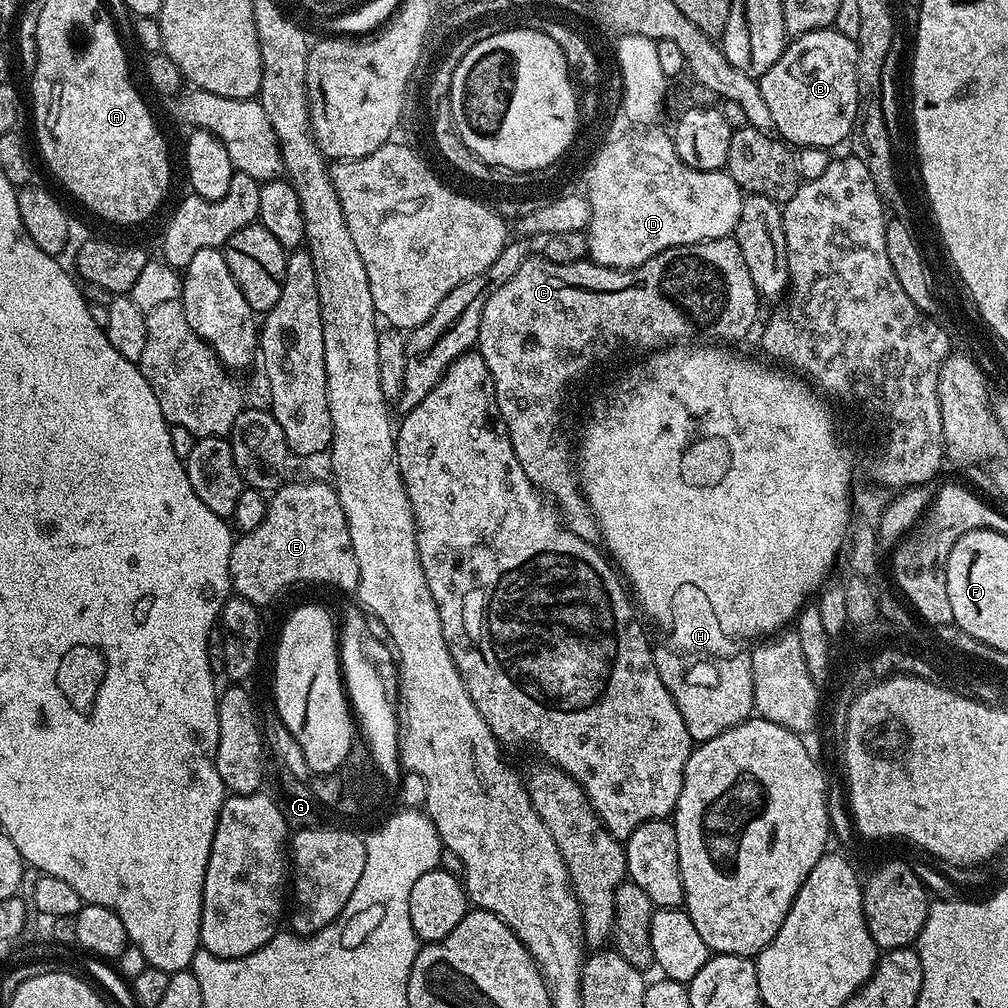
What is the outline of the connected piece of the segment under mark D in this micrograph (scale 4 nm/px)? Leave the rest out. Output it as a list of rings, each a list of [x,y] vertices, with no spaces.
[[[644,130],[641,136],[620,136],[612,140],[596,156],[588,176],[586,195],[590,202],[590,222],[587,259],[607,268],[637,268],[662,250],[703,240],[722,240],[731,237],[742,214],[745,193],[730,178],[727,171],[703,172],[686,166],[678,158],[676,141],[656,130]]]

